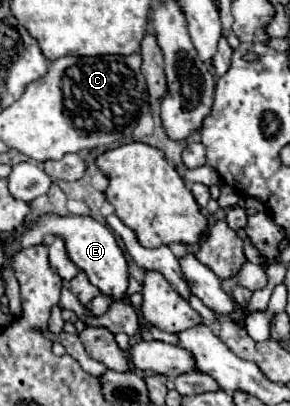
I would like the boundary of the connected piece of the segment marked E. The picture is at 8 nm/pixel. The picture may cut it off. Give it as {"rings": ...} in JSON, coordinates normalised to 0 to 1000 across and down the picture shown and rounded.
{"rings":[[[155,530],[134,539],[134,549],[107,554],[100,569],[79,579],[72,589],[72,608],[114,608],[148,599],[155,579],[203,579],[224,589],[224,608],[231,623],[245,633],[245,643],[286,663],[307,682],[307,692],[348,712],[348,722],[390,732],[397,741],[431,741],[438,736],[438,707],[445,707],[445,653],[438,638],[417,618],[417,608],[403,603],[390,574],[376,559],[348,554],[341,544],[328,544],[321,534],[266,534],[266,530],[238,530],[238,534],[203,534],[203,530]]]}

